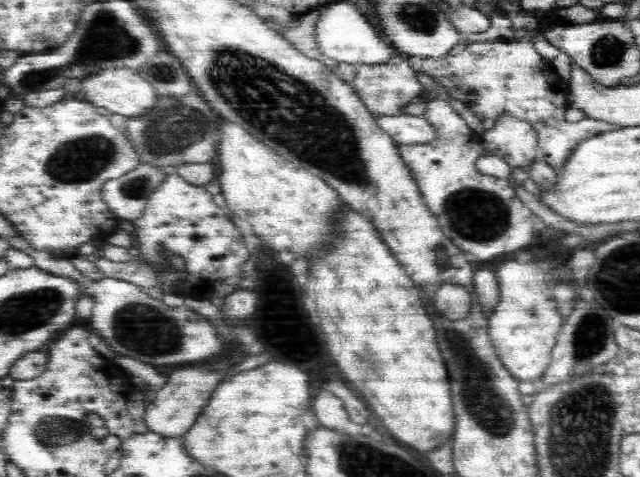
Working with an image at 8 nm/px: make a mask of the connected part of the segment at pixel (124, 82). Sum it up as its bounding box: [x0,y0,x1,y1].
[80,67,159,119]

